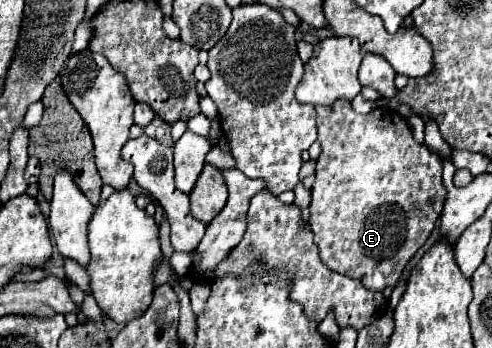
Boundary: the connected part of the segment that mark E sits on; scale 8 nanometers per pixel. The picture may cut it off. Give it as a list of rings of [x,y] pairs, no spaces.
[[[336,100],[330,106],[316,106],[316,116],[318,116],[318,142],[322,146],[322,152],[320,152],[320,158],[316,160],[316,182],[312,186],[312,202],[310,202],[310,228],[314,232],[314,242],[320,250],[320,258],[324,260],[324,264],[330,270],[344,274],[348,278],[360,280],[364,284],[364,288],[368,288],[368,290],[380,292],[388,286],[396,286],[406,262],[428,240],[428,236],[430,236],[430,232],[432,232],[432,228],[442,212],[444,198],[446,198],[446,188],[442,184],[442,160],[438,154],[430,152],[424,144],[418,144],[412,138],[408,122],[398,112],[394,112],[390,108],[374,108],[368,114],[356,114],[348,100]]]

